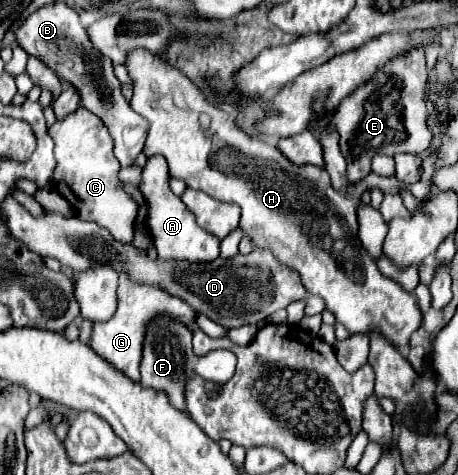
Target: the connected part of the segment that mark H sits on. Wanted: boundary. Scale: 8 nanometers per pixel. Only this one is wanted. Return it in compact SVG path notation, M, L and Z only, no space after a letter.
M142 48L128 54L126 68L130 78L134 80L134 96L130 106L150 122L148 140L142 150L146 158L162 154L168 160L170 174L184 180L188 188L196 188L218 200L238 204L242 210L242 232L248 234L256 246L268 248L284 266L296 270L306 290L310 294L322 296L326 308L336 316L340 324L346 326L350 334L378 332L396 348L410 346L410 336L422 326L422 312L416 304L416 296L404 292L402 286L392 278L382 276L376 268L376 262L368 256L358 240L356 206L368 186L354 186L348 194L332 190L326 170L316 166L300 168L296 164L290 164L290 160L286 160L278 148L246 134L234 124L234 118L228 112L210 106L204 94L180 70L170 68L162 58L152 56Z

